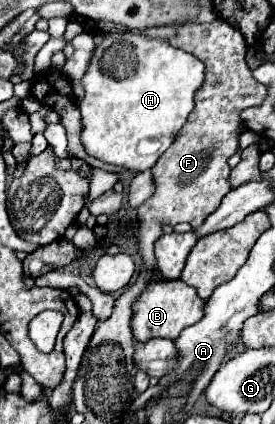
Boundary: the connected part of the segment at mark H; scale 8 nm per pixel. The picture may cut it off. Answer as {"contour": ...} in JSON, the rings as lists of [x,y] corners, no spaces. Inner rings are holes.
{"contour":[[[133,31],[113,33],[111,39],[115,39],[115,43],[109,49],[101,45],[95,49],[89,71],[83,77],[85,97],[79,101],[83,123],[81,143],[87,155],[97,157],[109,165],[125,167],[129,171],[145,171],[157,163],[157,159],[169,149],[169,145],[175,141],[177,133],[185,125],[187,115],[193,111],[193,95],[205,79],[205,67],[191,53],[173,49],[165,39],[149,39]],[[129,49],[133,51],[135,67],[125,79],[115,79],[109,73],[121,73],[121,53],[127,53]]]}

